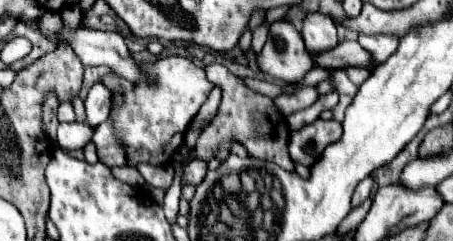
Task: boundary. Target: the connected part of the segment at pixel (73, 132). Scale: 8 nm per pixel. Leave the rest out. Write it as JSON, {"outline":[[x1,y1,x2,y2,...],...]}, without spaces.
{"outline":[[60,123,58,127,58,143,64,149,82,149,92,141,92,129,84,123]]}

